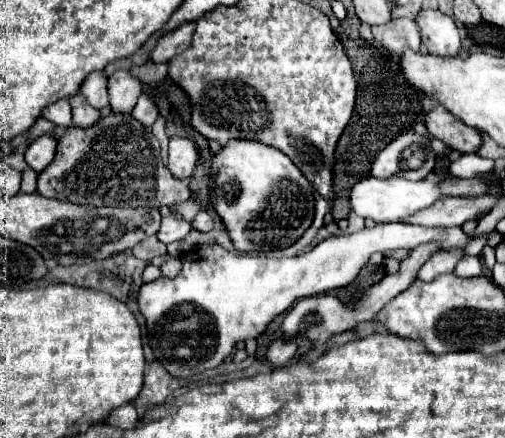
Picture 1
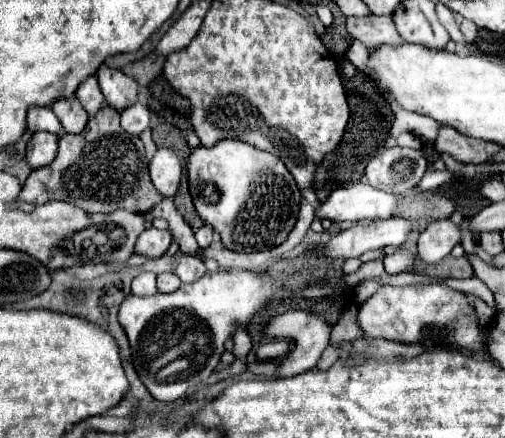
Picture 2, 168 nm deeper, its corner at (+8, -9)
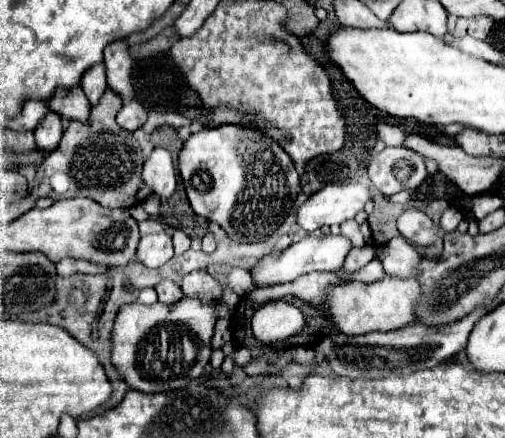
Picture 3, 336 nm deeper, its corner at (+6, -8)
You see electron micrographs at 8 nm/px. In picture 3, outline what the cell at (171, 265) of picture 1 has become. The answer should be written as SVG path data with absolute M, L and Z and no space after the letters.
M161 280L157 286L155 286L157 294L159 294L159 302L163 304L175 304L179 298L183 298L183 292L181 292L181 286L173 280Z

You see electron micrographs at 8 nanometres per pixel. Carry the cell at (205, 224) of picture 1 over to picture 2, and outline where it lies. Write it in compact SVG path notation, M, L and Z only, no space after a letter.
M203 225L201 229L195 231L195 239L201 249L207 249L211 245L211 237L213 237L213 229L209 225Z

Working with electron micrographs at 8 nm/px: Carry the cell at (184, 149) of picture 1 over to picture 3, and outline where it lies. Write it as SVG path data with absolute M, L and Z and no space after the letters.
M153 150L153 154L143 164L143 180L159 198L169 198L175 192L177 170L169 150Z

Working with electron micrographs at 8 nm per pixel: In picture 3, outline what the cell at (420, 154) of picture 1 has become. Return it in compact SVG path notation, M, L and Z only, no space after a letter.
M385 148L369 162L369 178L375 188L385 194L397 194L399 190L415 190L427 176L425 160L417 152L401 148Z

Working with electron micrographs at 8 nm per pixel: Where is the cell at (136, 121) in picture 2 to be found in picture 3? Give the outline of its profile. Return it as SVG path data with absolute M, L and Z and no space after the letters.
M131 100L131 102L125 102L121 112L117 114L117 124L129 132L141 128L147 120L147 110L143 106L139 106L137 100Z

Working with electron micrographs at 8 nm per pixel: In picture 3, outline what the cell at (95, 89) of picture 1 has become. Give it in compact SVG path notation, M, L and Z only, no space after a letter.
M91 66L91 70L87 70L87 74L83 74L83 82L81 88L89 100L91 106L95 106L99 102L99 98L103 96L103 92L107 90L107 82L105 82L105 66Z

